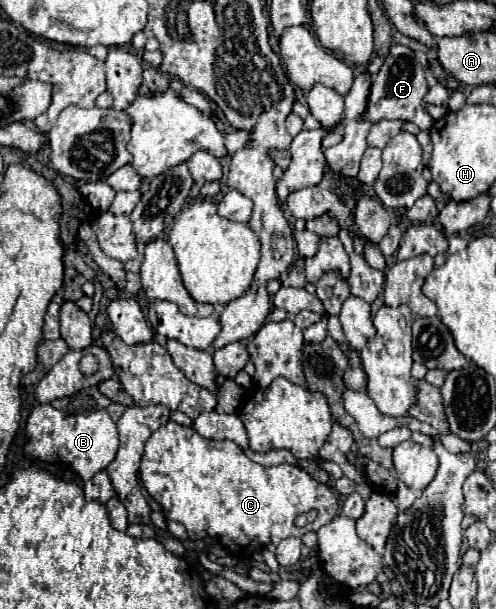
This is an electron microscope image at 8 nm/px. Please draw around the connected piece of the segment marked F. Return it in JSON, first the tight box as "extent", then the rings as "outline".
{"extent":[363,45,433,131],"outline":[[[393,45],[381,71],[375,77],[371,77],[371,93],[363,119],[369,123],[377,123],[381,119],[405,119],[413,121],[421,131],[425,131],[433,123],[433,119],[423,109],[425,93],[427,93],[427,81],[421,63],[415,59],[415,51],[405,45]]]}

